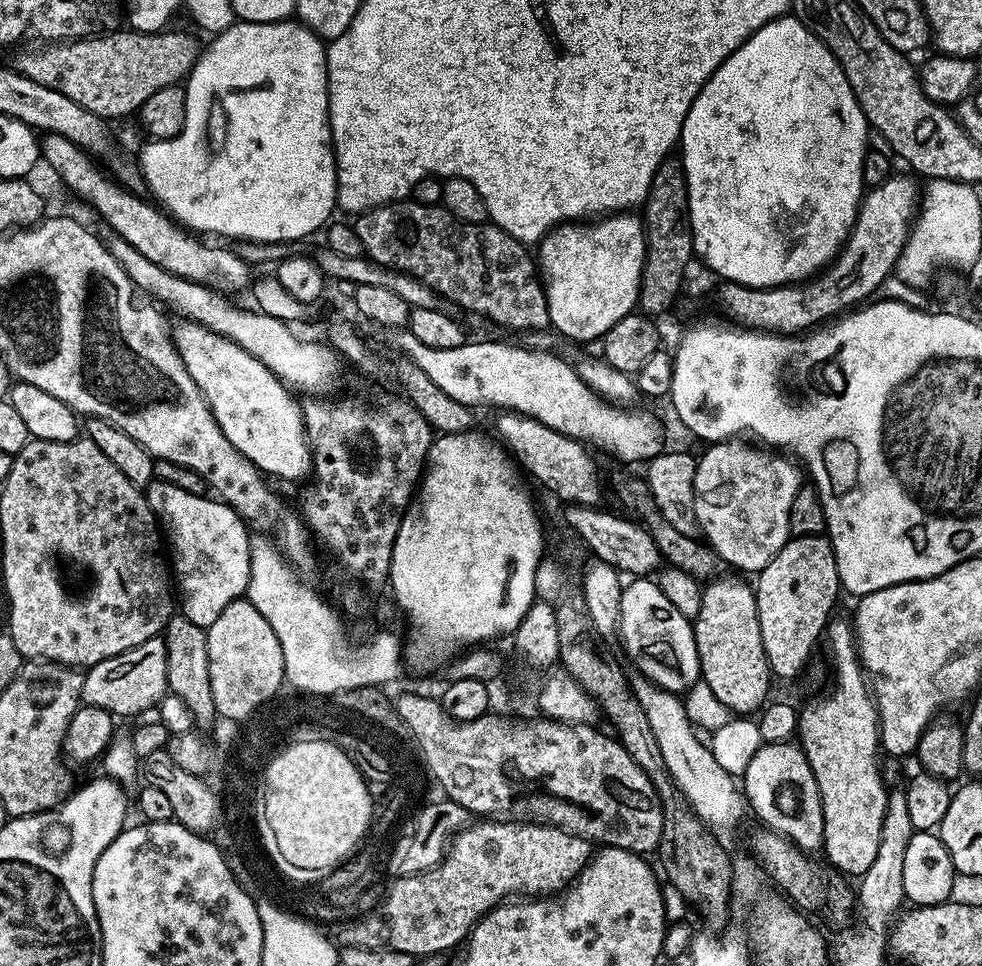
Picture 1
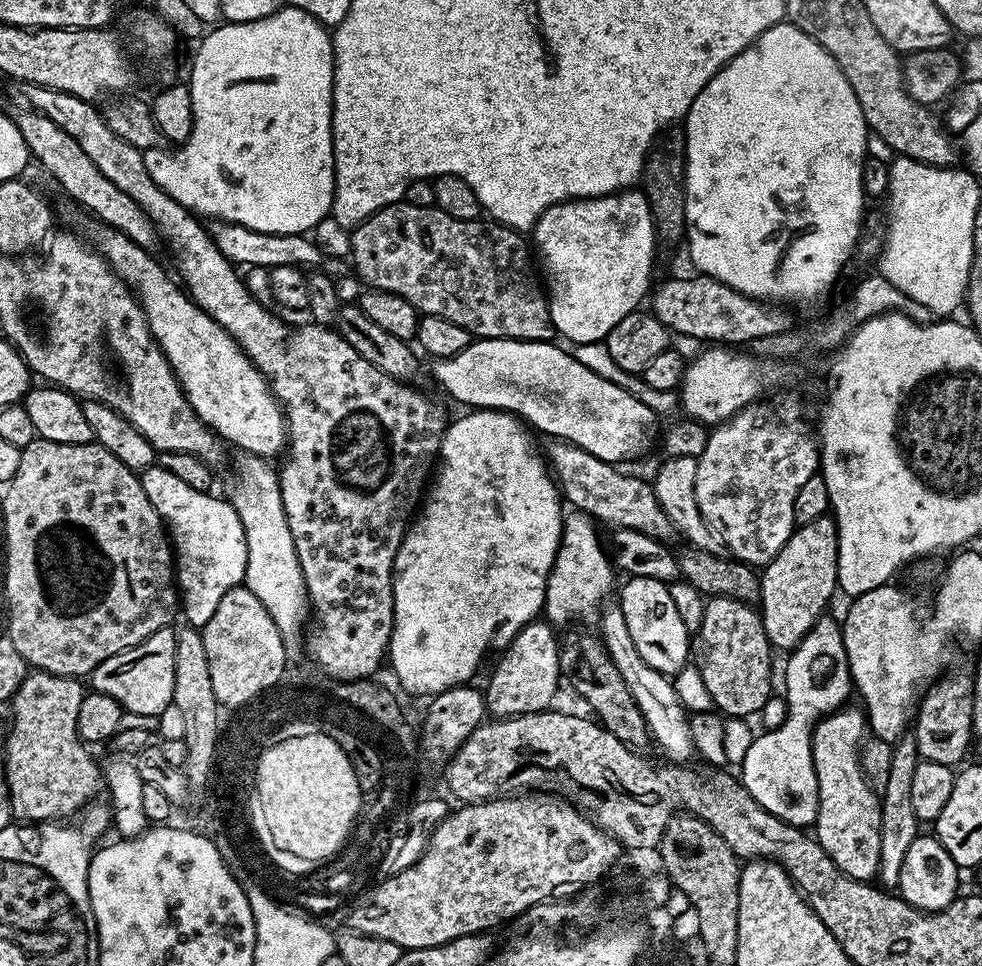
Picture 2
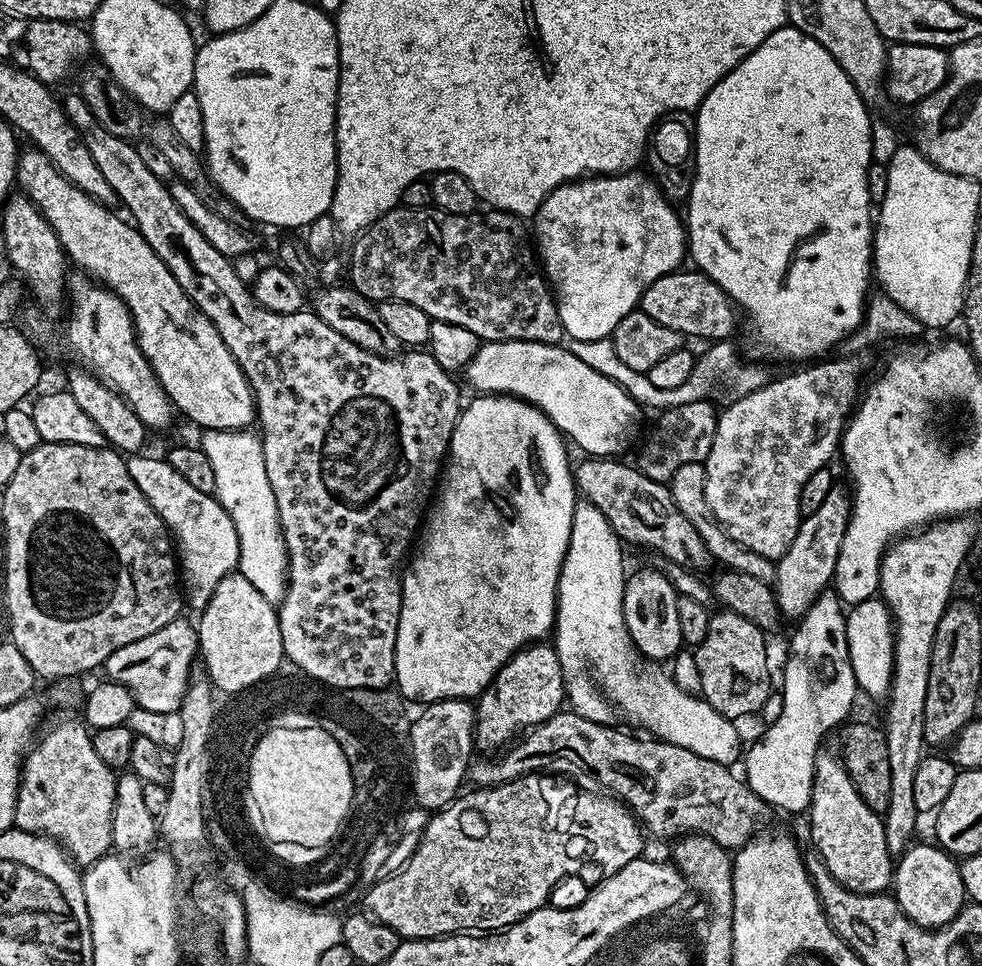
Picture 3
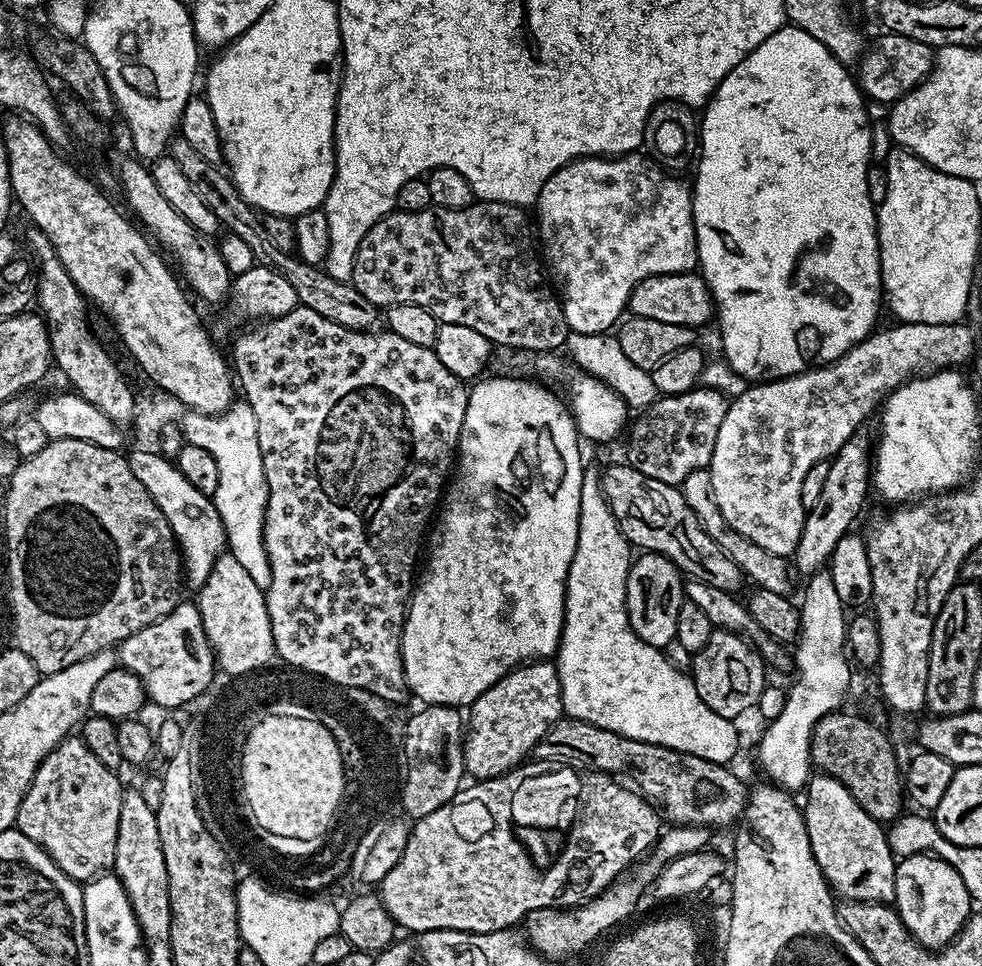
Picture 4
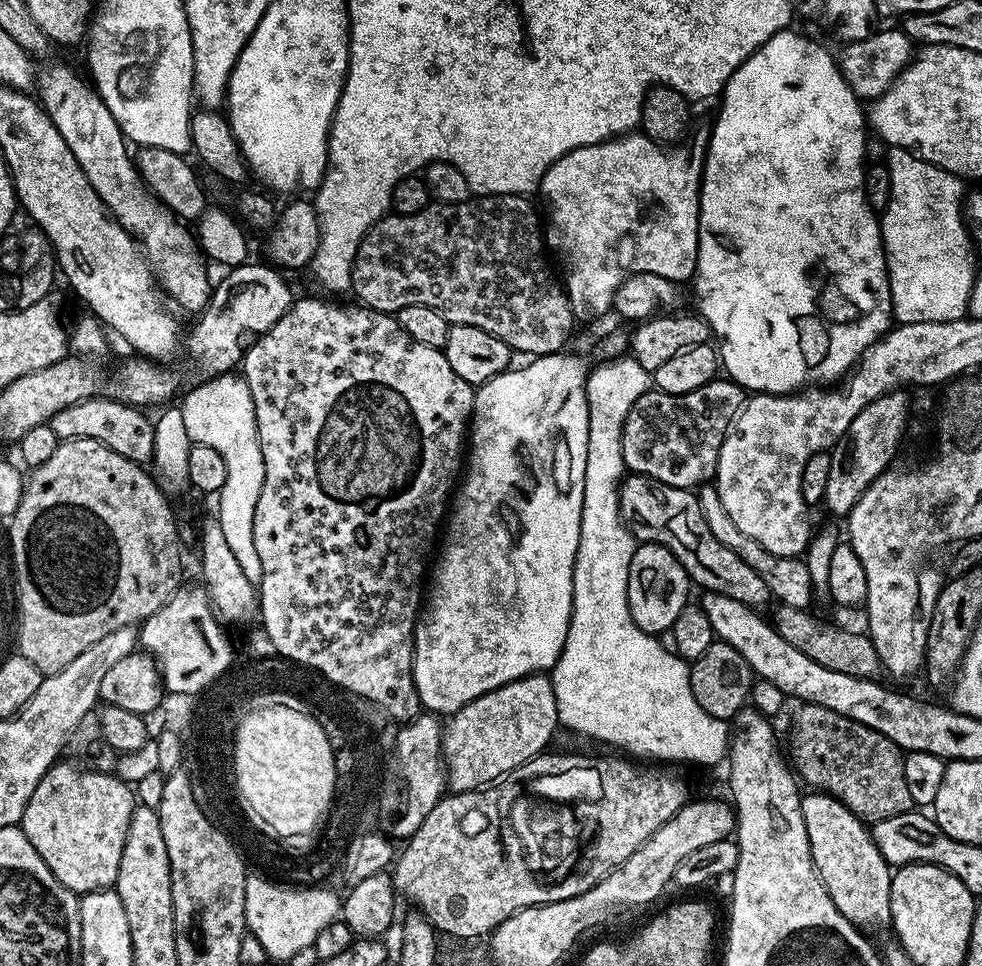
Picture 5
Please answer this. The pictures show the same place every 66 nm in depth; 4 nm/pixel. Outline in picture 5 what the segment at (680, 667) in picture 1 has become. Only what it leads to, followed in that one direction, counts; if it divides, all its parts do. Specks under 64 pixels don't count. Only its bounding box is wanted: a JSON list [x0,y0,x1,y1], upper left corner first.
[628,543,690,634]

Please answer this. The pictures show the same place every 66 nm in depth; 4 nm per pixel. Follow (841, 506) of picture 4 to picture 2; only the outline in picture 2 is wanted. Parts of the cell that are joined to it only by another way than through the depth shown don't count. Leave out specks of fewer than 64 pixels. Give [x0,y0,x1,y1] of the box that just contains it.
[758,515,838,650]

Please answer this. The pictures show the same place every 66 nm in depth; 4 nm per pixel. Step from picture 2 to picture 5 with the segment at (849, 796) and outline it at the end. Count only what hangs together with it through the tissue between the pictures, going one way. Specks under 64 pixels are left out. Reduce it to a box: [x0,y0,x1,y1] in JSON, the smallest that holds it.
[801,791,893,928]

